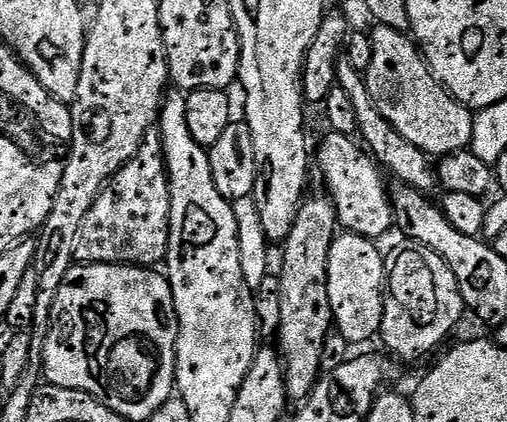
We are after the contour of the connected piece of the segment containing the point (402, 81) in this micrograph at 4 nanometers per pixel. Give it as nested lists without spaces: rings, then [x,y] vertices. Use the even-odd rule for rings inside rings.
[[[378,24],[375,32],[369,33],[372,42],[372,66],[366,71],[366,85],[368,94],[372,98],[374,108],[400,130],[400,134],[412,146],[420,146],[427,156],[441,158],[443,156],[454,156],[458,152],[465,152],[472,142],[472,126],[474,125],[475,113],[465,108],[460,101],[453,96],[439,80],[434,77],[432,70],[427,66],[422,57],[422,49],[407,33],[397,32],[388,26]]]

